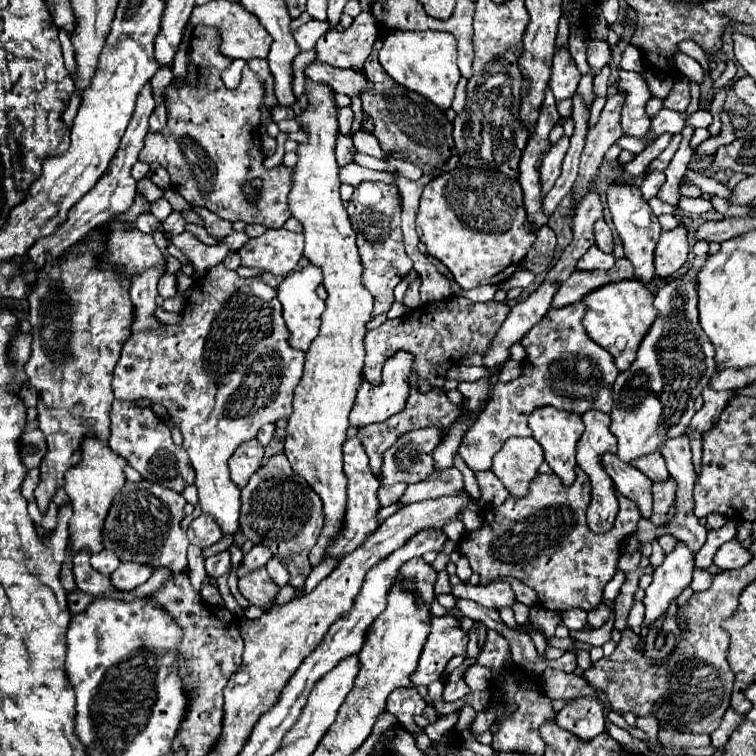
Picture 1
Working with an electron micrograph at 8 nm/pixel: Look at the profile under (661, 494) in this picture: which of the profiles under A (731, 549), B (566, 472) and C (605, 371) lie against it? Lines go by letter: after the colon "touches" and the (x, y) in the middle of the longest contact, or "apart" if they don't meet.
A: apart
B: apart
C: apart

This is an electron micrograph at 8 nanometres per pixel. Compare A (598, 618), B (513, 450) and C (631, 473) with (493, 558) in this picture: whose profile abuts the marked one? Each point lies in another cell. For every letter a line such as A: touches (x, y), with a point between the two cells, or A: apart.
A: touches (595, 607)
B: touches (527, 489)
C: touches (633, 502)

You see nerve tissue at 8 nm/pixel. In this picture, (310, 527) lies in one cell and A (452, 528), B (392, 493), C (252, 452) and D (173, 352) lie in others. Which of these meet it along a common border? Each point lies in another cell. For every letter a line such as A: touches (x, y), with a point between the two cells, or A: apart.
A: apart
B: apart
C: touches (250, 476)
D: touches (239, 509)

